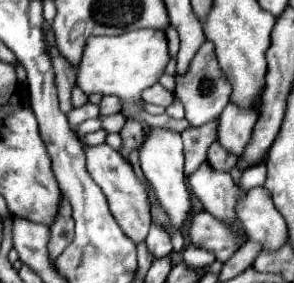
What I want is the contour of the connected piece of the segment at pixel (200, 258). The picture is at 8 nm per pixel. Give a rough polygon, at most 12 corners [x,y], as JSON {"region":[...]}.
{"region":[[188,245],[182,259],[194,267],[214,263],[214,253]]}

